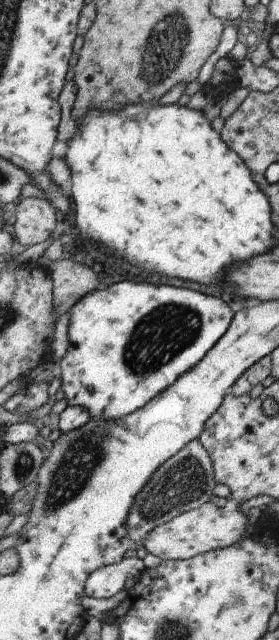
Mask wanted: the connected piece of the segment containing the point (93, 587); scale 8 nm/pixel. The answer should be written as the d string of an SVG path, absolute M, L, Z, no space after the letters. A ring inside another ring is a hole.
M133 558L97 568L84 581L83 592L92 598L110 598L124 588L126 578L136 573L138 567L138 560Z

